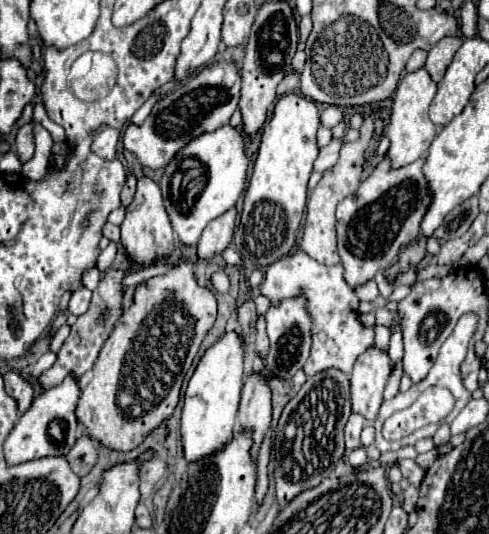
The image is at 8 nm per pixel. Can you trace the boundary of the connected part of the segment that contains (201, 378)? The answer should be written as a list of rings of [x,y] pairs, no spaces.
[[[225,333],[211,349],[207,349],[189,381],[181,415],[181,441],[185,459],[189,463],[217,453],[235,435],[239,393],[243,381],[243,353],[243,341],[239,333]]]

